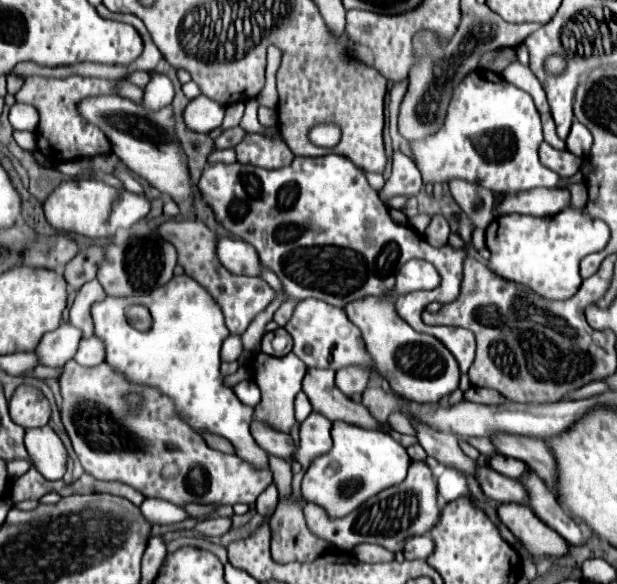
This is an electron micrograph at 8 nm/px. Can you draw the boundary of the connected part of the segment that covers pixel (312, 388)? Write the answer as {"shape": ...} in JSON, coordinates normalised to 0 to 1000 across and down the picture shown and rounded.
{"shape":[[[499,630],[493,651],[489,651],[489,671],[499,678],[506,699],[519,709],[525,709],[532,719],[545,723],[545,719],[561,719],[590,733],[626,733],[632,736],[632,729],[619,729],[616,723],[609,723],[600,705],[580,688],[580,685],[567,685],[561,682],[541,658],[541,637],[538,634],[512,634],[512,630]]]}

